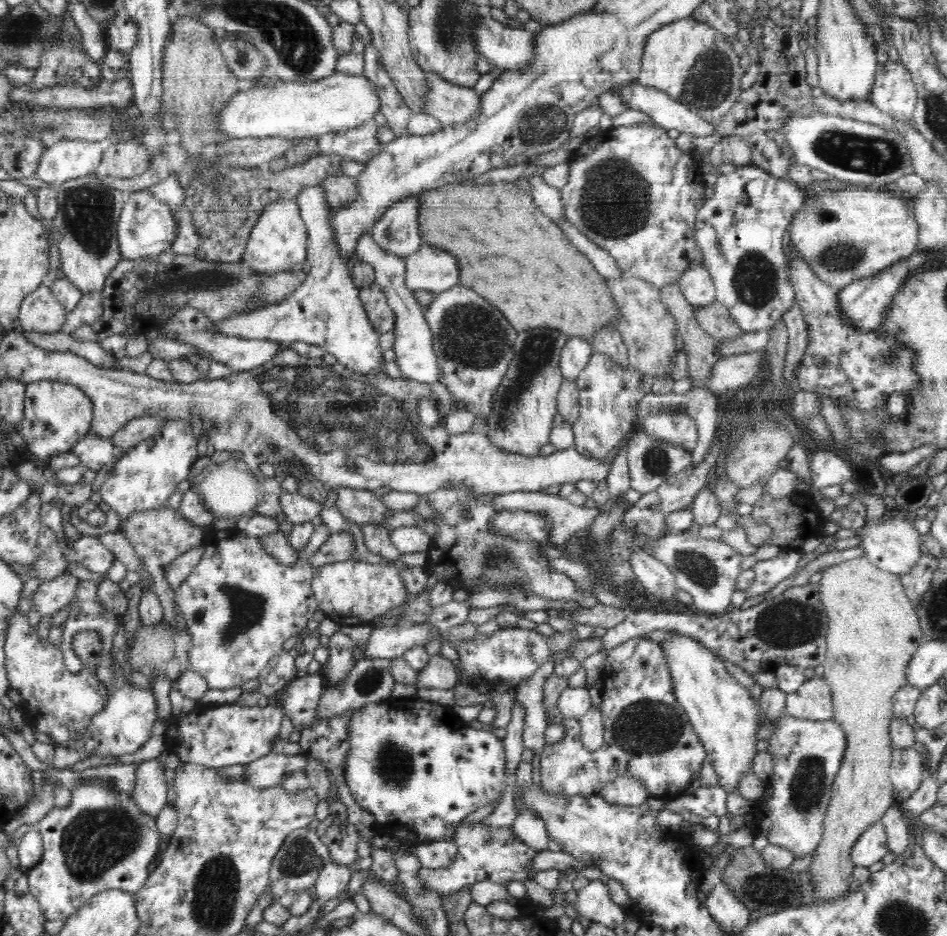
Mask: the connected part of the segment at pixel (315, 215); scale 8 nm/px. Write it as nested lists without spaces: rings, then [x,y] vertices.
[[[318,186],[304,187],[296,196],[299,203],[301,219],[307,228],[307,262],[310,265],[310,272],[307,273],[306,280],[294,290],[294,292],[277,305],[270,305],[257,311],[249,313],[237,313],[232,317],[217,321],[215,328],[219,334],[224,336],[235,336],[248,340],[269,340],[277,342],[285,347],[292,342],[306,342],[318,345],[332,356],[337,358],[337,362],[345,366],[352,372],[358,374],[378,374],[382,371],[383,350],[379,343],[379,333],[374,330],[372,323],[368,320],[362,301],[359,299],[358,287],[352,281],[348,272],[347,261],[340,255],[338,245],[334,241],[334,229],[330,225],[331,206],[326,202],[324,189]]]

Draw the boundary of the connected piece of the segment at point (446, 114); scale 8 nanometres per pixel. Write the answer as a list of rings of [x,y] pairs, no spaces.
[[[433,72],[426,73],[428,92],[424,110],[443,126],[456,127],[472,121],[480,110],[480,94],[472,88],[452,84]]]

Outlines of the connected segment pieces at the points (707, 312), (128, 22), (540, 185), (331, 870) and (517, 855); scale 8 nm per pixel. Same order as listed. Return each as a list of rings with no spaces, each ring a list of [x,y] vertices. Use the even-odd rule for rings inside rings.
[[[717,300],[710,306],[694,308],[694,316],[699,325],[716,341],[726,342],[742,336],[744,332],[731,319],[729,310],[722,306]]]
[[[121,12],[104,27],[109,49],[129,54],[139,38],[137,23],[126,13]]]
[[[540,175],[530,176],[530,185],[532,185],[533,201],[542,214],[554,223],[562,222],[562,218],[566,216],[559,189],[546,184]]]
[[[329,861],[322,867],[318,878],[313,884],[315,898],[328,900],[344,894],[353,872],[346,865],[338,865]]]
[[[482,820],[471,825],[460,823],[453,836],[458,847],[456,858],[445,869],[421,868],[419,870],[419,879],[424,888],[445,896],[457,892],[464,886],[473,885],[483,880],[507,883],[515,880],[522,881],[525,878],[535,878],[536,873],[526,871],[524,867],[532,862],[538,852],[526,846],[517,838],[513,838],[511,826],[492,830],[483,825]]]

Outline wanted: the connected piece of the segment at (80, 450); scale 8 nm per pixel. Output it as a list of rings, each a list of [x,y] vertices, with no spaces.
[[[88,432],[71,451],[84,467],[98,473],[107,466],[116,455],[110,437],[102,437]]]

